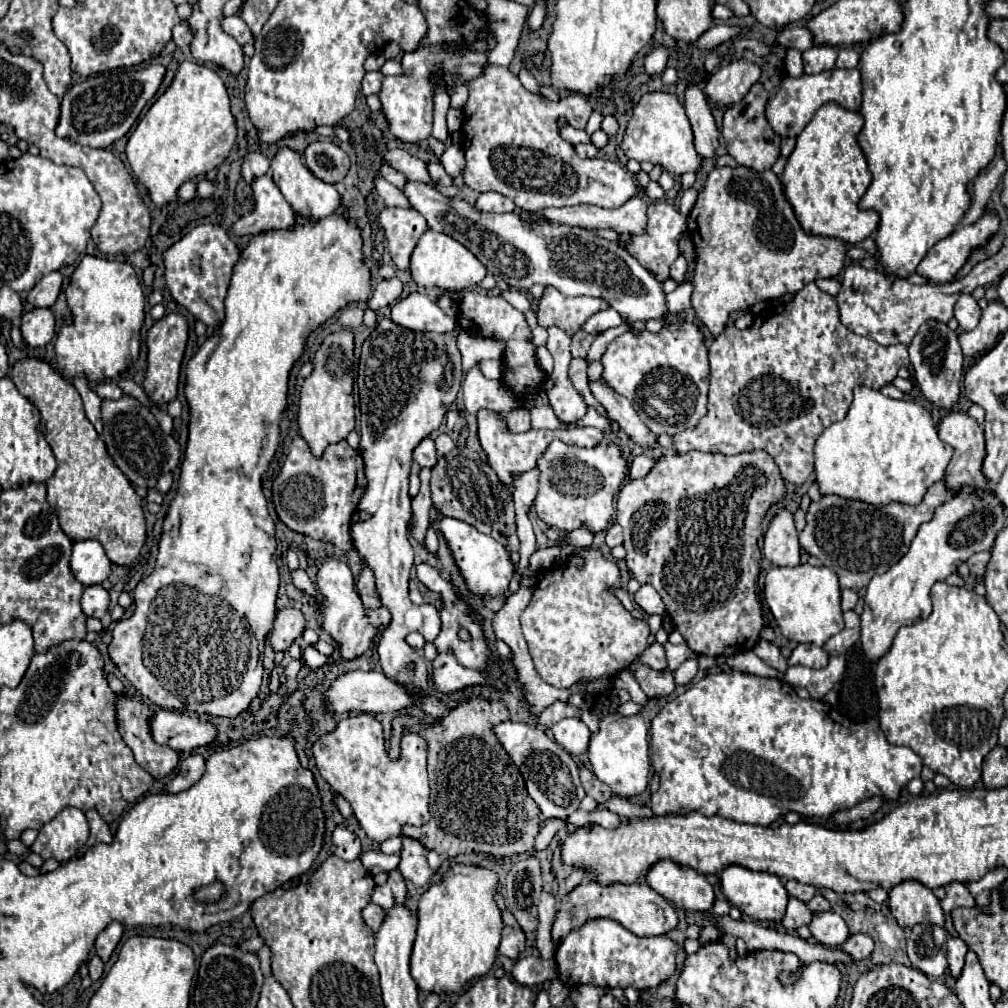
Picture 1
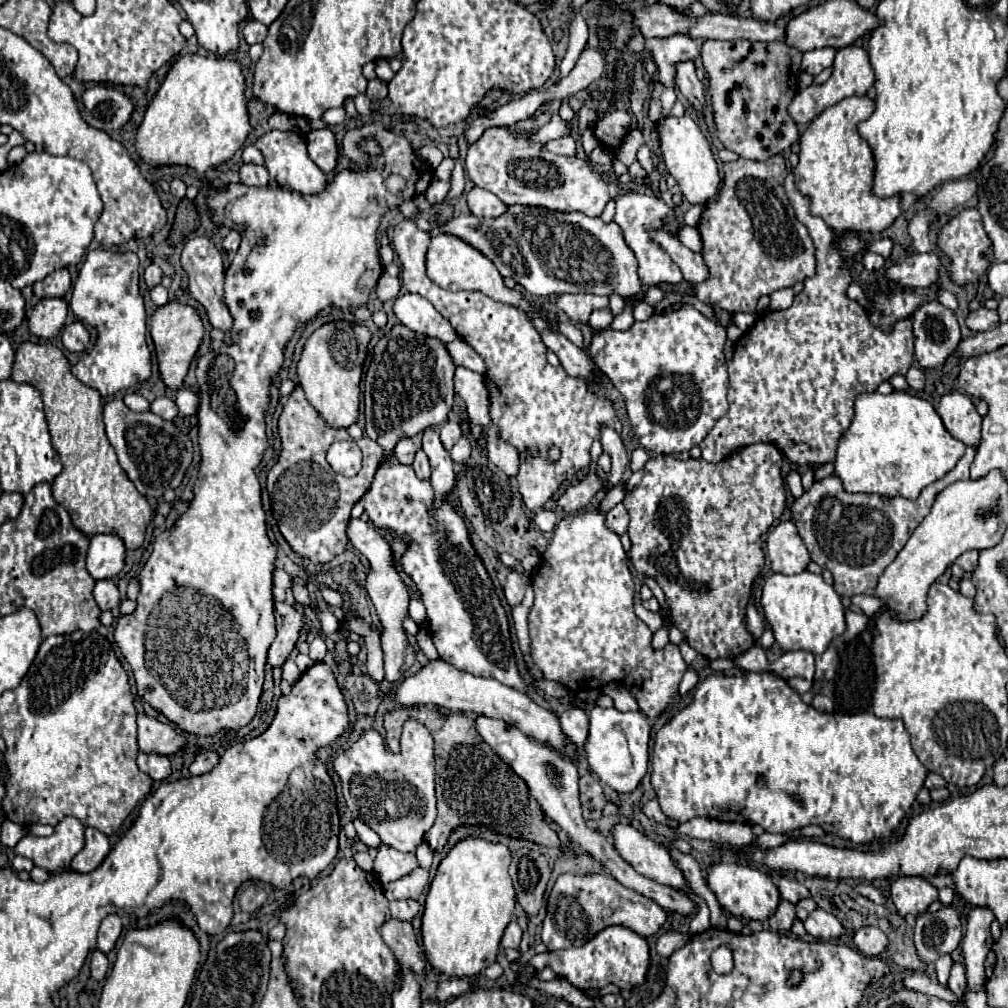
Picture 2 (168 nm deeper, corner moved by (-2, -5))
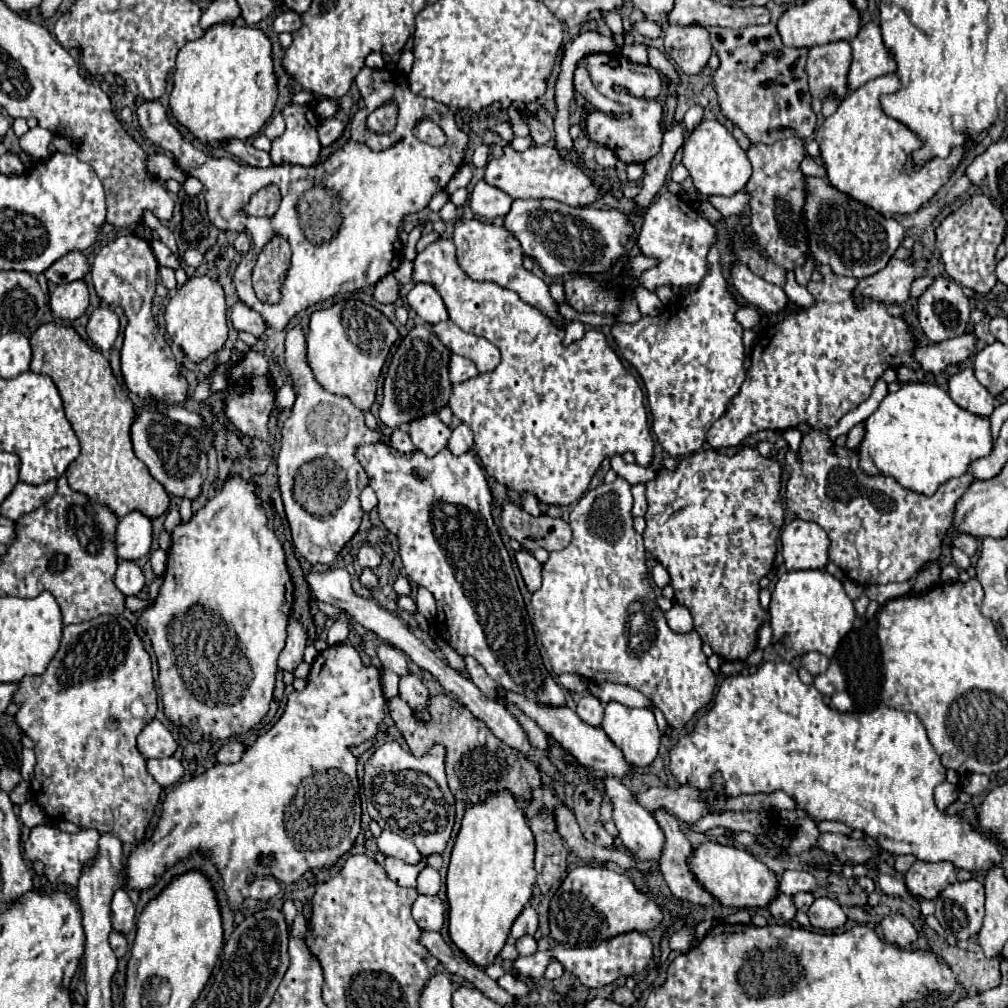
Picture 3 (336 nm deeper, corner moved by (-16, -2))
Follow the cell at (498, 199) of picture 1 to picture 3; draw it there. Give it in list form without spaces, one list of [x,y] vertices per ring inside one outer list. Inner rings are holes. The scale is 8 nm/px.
[[[478,181],[470,195],[470,209],[474,211],[474,215],[484,219],[504,217],[510,205],[512,205],[512,199],[504,191],[488,185],[486,181]]]

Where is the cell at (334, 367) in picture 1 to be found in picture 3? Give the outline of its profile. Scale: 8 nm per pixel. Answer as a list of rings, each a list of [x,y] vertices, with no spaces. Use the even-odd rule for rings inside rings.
[[[356,299],[338,301],[328,309],[320,309],[310,315],[310,333],[306,335],[308,363],[316,381],[326,391],[346,395],[356,407],[368,411],[374,403],[380,371],[396,339],[398,329],[372,305]]]

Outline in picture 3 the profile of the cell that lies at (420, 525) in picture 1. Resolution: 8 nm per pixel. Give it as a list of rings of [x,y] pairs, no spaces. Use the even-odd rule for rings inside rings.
[[[428,413],[428,417],[420,417],[420,421],[408,423],[408,435],[414,447],[428,457],[434,457],[446,447],[450,433],[452,429],[440,421],[438,413]]]

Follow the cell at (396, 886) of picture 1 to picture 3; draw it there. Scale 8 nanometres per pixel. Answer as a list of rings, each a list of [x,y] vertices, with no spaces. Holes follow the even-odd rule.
[[[418,895],[418,899],[412,905],[414,921],[424,931],[440,931],[444,927],[444,903],[438,895]]]

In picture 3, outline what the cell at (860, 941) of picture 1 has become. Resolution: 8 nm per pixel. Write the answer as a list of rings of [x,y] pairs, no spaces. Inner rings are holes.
[[[888,915],[882,919],[880,925],[886,941],[898,947],[910,947],[918,939],[918,931],[904,915]]]

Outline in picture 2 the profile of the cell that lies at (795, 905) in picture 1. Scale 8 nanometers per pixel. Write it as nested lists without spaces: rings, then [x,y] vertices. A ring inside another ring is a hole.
[[[780,900],[774,916],[772,916],[768,922],[770,922],[770,926],[772,926],[774,930],[778,930],[778,932],[788,932],[788,930],[792,928],[794,920],[796,920],[796,906],[790,904],[788,900]]]

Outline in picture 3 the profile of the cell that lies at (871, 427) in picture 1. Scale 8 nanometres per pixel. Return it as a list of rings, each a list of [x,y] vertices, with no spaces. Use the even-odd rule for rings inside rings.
[[[904,383],[896,393],[888,393],[874,415],[866,419],[866,435],[860,443],[860,467],[868,475],[892,475],[900,485],[922,495],[932,495],[950,477],[968,471],[974,459],[990,455],[994,447],[990,417],[974,415],[958,407],[950,395],[932,383]]]

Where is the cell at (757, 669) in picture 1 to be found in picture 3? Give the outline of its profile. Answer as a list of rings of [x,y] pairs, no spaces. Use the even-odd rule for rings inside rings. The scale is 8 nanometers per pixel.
[[[806,653],[802,657],[802,667],[810,673],[810,675],[819,675],[824,673],[830,663],[830,659],[820,653]]]

